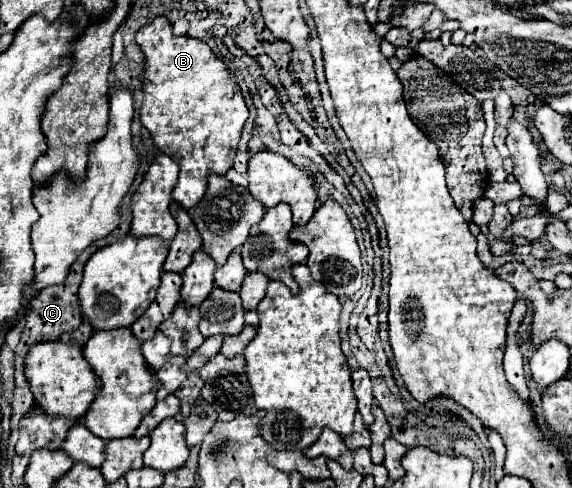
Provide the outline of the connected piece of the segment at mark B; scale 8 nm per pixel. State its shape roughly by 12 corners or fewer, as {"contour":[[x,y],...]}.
{"contour":[[159,16],[141,124],[179,164],[185,210],[233,166],[249,108],[235,76]]}

